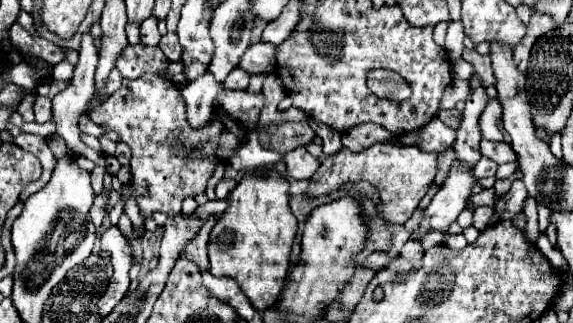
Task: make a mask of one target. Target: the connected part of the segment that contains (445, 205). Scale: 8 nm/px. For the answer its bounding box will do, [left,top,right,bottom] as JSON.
[412,161,474,241]

